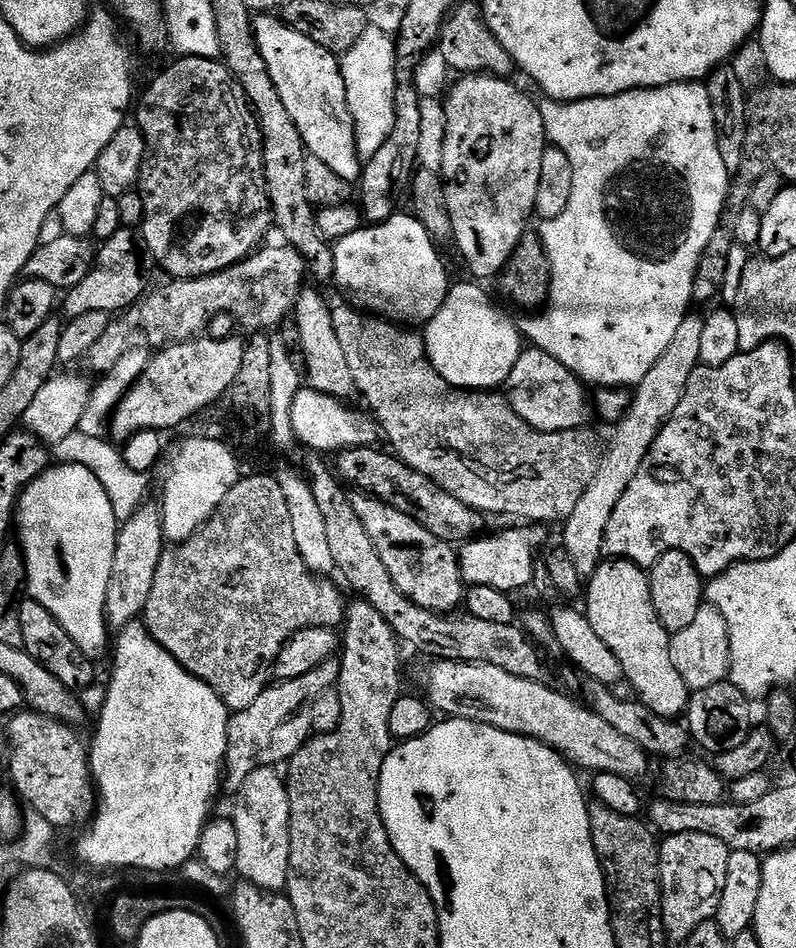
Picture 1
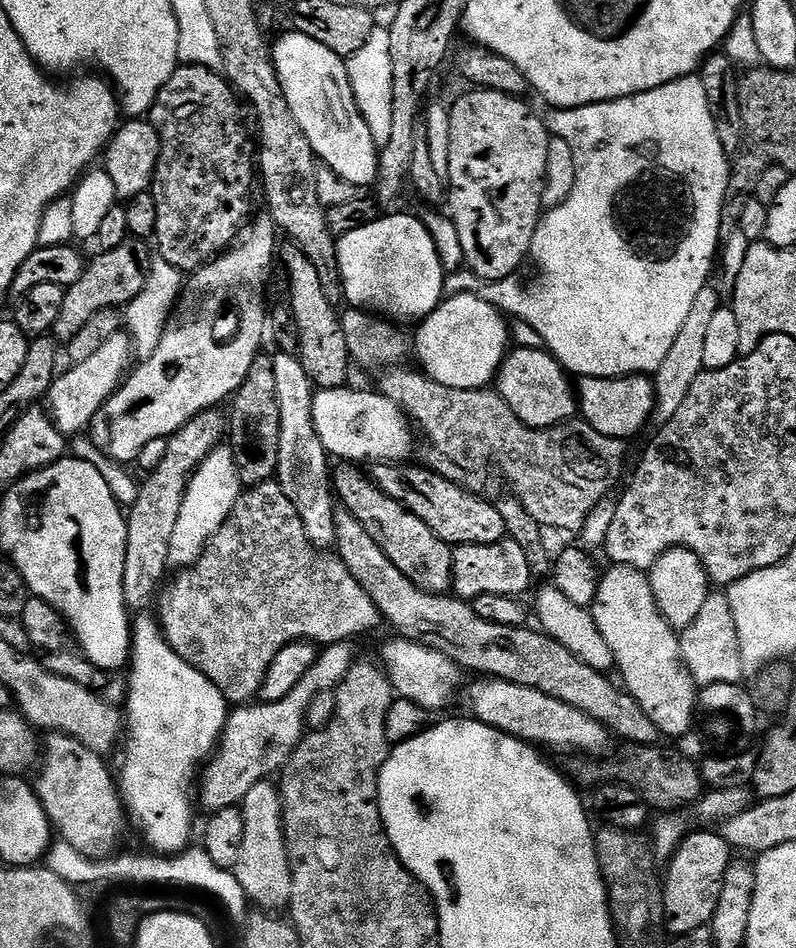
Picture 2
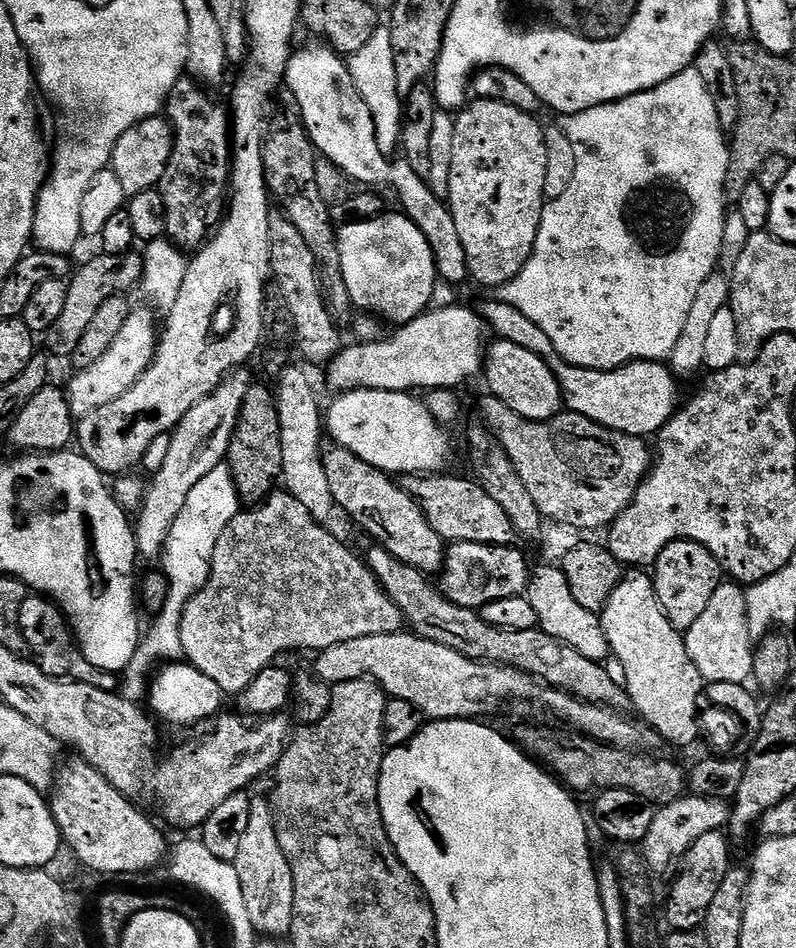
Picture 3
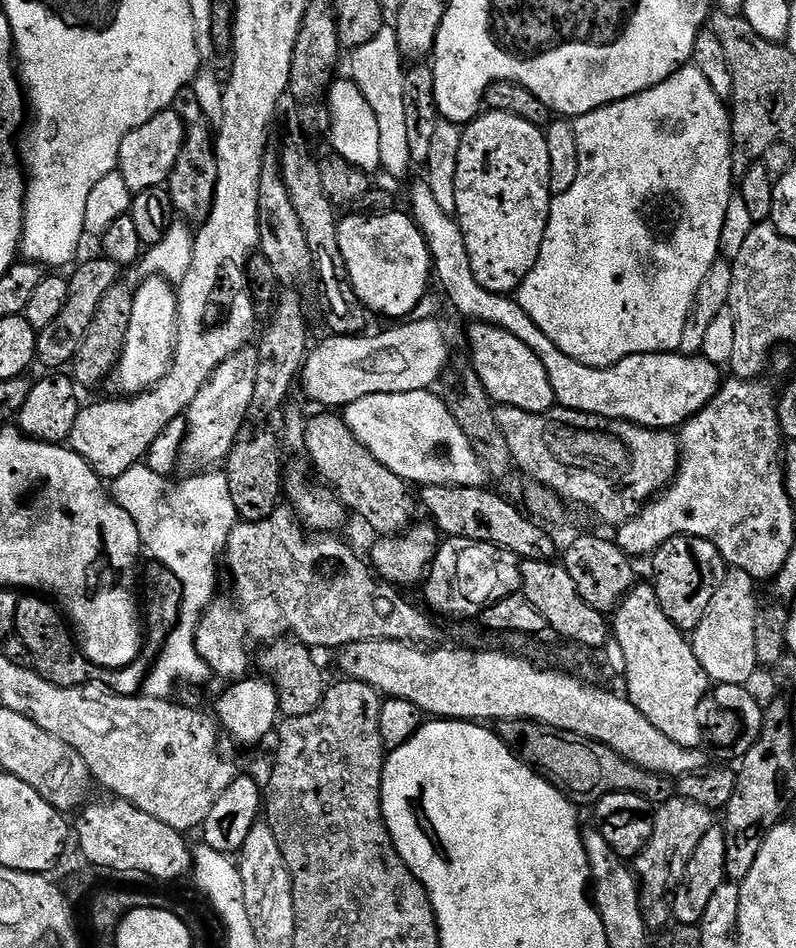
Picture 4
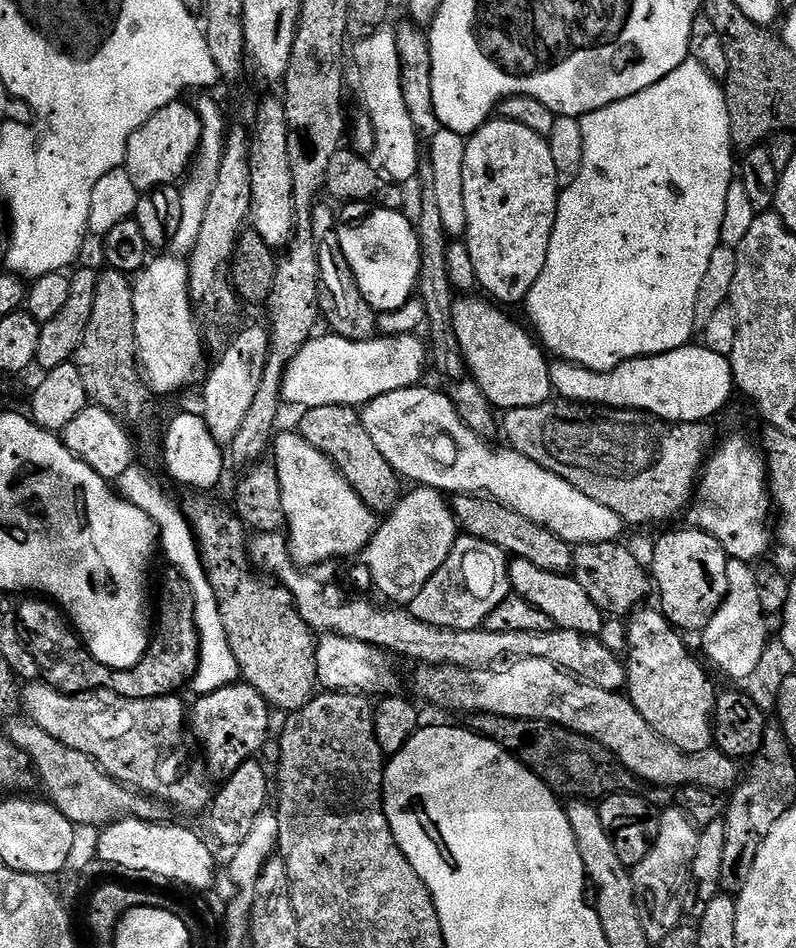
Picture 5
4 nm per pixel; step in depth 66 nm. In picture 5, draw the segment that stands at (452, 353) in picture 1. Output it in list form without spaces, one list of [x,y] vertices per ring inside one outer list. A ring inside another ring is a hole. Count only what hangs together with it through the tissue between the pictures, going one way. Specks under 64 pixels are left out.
[[[335,334],[320,335],[313,335],[312,339],[306,342],[306,346],[302,346],[302,350],[298,350],[294,362],[290,362],[284,375],[284,385],[280,391],[285,405],[297,404],[297,409],[300,410],[314,406],[346,406],[359,409],[382,394],[410,388],[423,381],[420,379],[424,376],[424,364],[426,368],[429,363],[430,352],[425,341],[419,340],[419,335],[380,336],[370,340],[347,340]]]

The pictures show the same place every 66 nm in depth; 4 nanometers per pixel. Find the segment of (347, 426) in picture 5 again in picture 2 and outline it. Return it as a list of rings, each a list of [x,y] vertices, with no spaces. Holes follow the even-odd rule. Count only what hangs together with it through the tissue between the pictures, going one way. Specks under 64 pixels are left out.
[[[344,462],[339,465],[340,469],[334,472],[334,496],[337,501],[366,530],[370,530],[370,538],[382,546],[386,558],[410,578],[422,590],[427,592],[447,593],[452,586],[452,554],[453,545],[442,542],[422,518],[418,518],[406,506],[402,506],[394,498],[390,498],[371,480],[369,473],[364,472],[363,467],[352,462]]]

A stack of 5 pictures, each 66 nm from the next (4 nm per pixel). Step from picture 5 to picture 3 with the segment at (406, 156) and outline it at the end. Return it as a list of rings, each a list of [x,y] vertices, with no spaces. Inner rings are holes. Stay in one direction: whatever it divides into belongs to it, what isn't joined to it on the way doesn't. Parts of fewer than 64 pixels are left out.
[[[387,26],[376,29],[374,38],[362,46],[347,61],[354,82],[358,86],[358,94],[370,106],[370,114],[374,118],[374,130],[378,138],[378,150],[389,158],[397,155],[400,148],[400,131],[404,125],[404,106],[398,94],[398,80],[394,74],[394,50],[390,46],[390,30]],[[396,152],[396,153],[395,153]]]

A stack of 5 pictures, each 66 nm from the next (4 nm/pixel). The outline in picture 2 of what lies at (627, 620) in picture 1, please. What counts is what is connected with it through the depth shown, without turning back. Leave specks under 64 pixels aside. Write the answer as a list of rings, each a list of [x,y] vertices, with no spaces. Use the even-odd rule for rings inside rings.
[[[612,564],[609,569],[609,572],[605,571],[600,577],[598,594],[590,611],[602,638],[606,638],[606,646],[610,646],[614,654],[615,671],[620,672],[619,679],[626,691],[635,698],[638,706],[642,706],[642,710],[646,710],[646,718],[658,726],[661,737],[684,736],[698,717],[698,685],[684,664],[677,629],[671,628],[662,618],[658,602],[654,602],[654,590],[645,569],[625,564]]]

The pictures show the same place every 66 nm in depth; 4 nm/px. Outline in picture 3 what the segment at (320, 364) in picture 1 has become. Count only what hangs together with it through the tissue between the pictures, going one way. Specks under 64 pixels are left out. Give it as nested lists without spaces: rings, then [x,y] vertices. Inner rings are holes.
[[[273,211],[270,218],[270,273],[271,279],[282,288],[283,297],[292,311],[291,325],[294,340],[300,343],[300,352],[312,364],[327,365],[342,347],[341,329],[330,318],[330,310],[324,301],[324,289],[320,283],[316,259],[310,254],[310,246],[298,234],[298,226],[290,222],[283,212]]]

